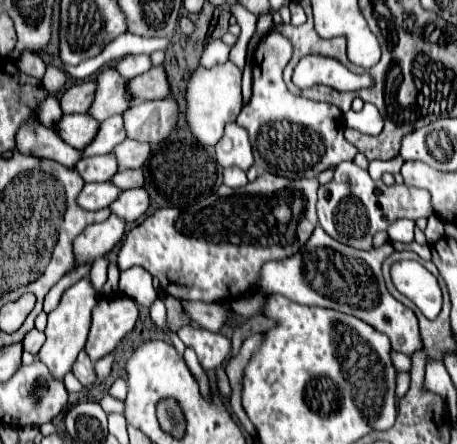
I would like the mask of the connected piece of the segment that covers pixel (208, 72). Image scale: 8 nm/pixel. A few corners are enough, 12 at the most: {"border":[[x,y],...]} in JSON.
{"border":[[228,61],[188,81],[186,119],[204,147],[242,109],[242,73]]}

